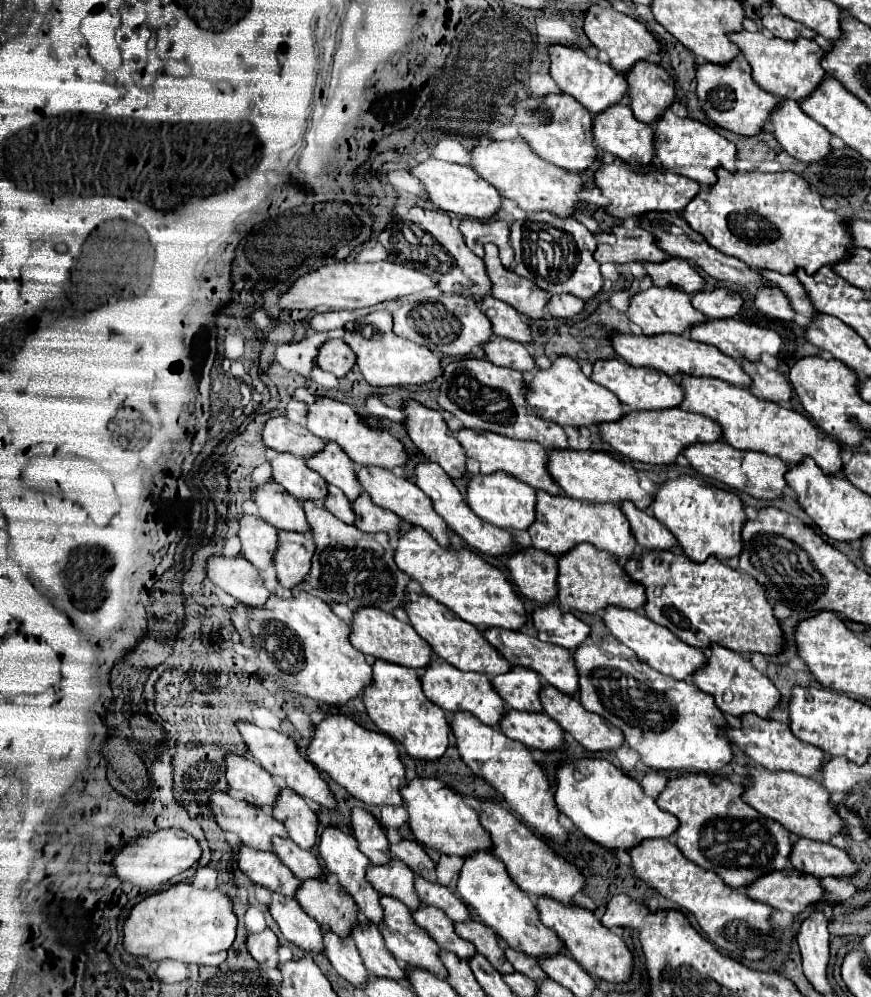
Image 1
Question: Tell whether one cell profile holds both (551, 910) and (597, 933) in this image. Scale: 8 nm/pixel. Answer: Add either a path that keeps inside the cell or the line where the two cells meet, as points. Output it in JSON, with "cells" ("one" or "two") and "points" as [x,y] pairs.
{"cells":"one","points":[[596,934]]}

